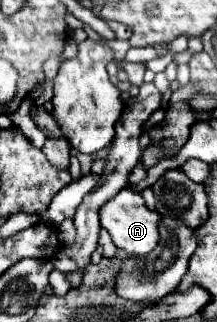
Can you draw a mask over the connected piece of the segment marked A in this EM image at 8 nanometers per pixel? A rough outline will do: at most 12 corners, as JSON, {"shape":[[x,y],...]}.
{"shape":[[121,189],[101,209],[115,247],[147,255],[161,215]]}

